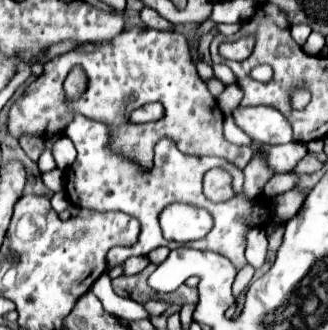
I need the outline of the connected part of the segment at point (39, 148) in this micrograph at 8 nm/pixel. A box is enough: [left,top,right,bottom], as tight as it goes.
[19,138,45,162]

